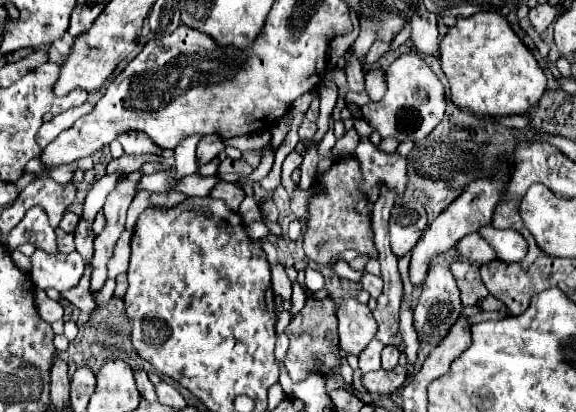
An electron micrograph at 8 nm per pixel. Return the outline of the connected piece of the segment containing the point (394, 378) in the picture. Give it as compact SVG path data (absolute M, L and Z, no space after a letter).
M397 366L393 370L377 370L377 372L367 372L363 374L363 386L371 392L371 394L379 394L379 396L389 396L393 394L399 386L405 384L407 380L407 370L403 366Z

